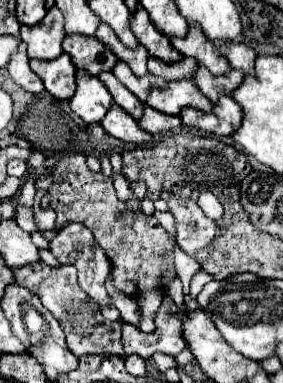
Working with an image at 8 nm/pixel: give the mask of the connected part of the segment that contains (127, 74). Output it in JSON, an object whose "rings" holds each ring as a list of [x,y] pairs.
{"rings":[[[117,61],[113,73],[115,73],[117,79],[121,79],[121,83],[123,83],[133,95],[139,97],[141,103],[145,103],[145,99],[147,99],[147,95],[149,95],[149,91],[151,91],[153,87],[165,87],[165,81],[159,79],[159,77],[155,77],[155,75],[151,75],[151,73],[147,73],[147,75],[143,75],[143,77],[133,75],[133,71],[127,67],[127,63],[121,63],[121,61]]]}

